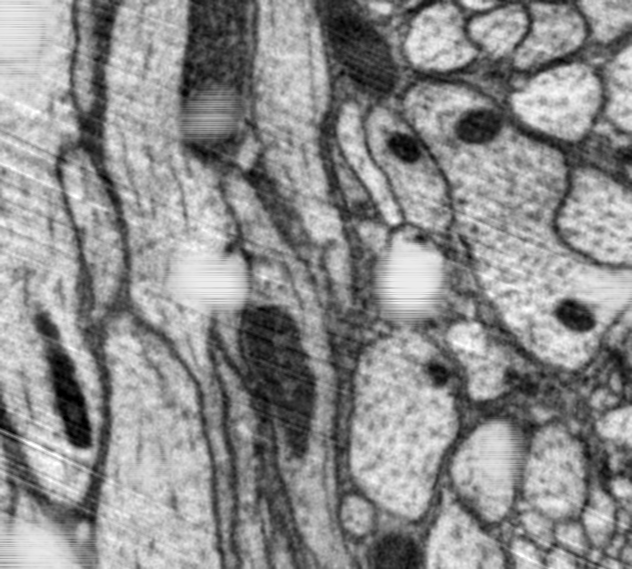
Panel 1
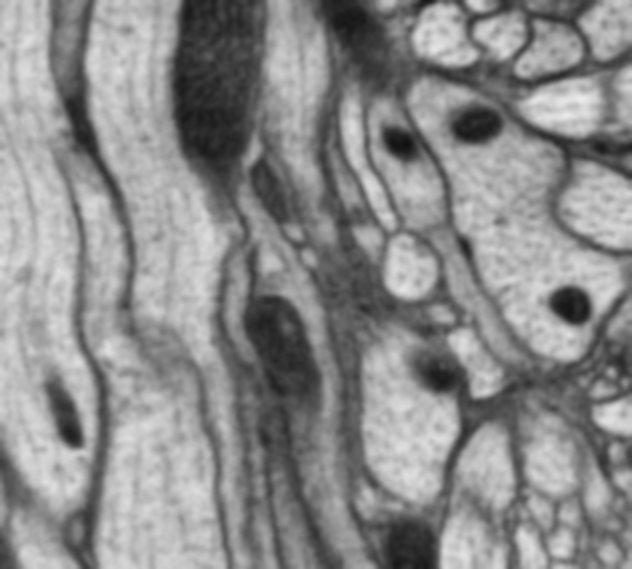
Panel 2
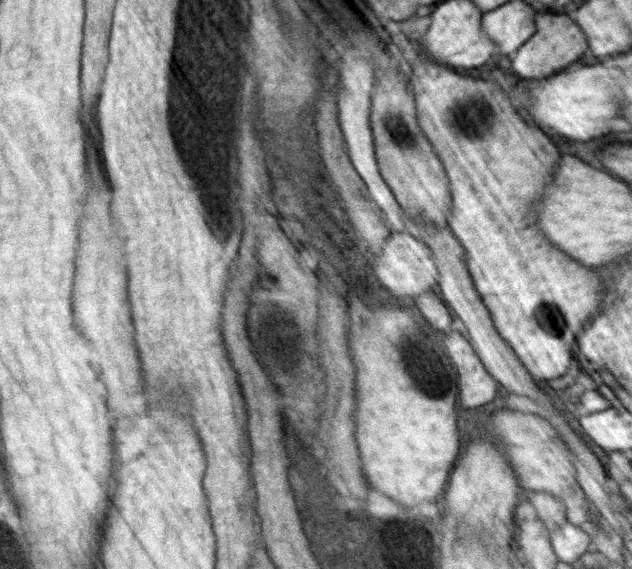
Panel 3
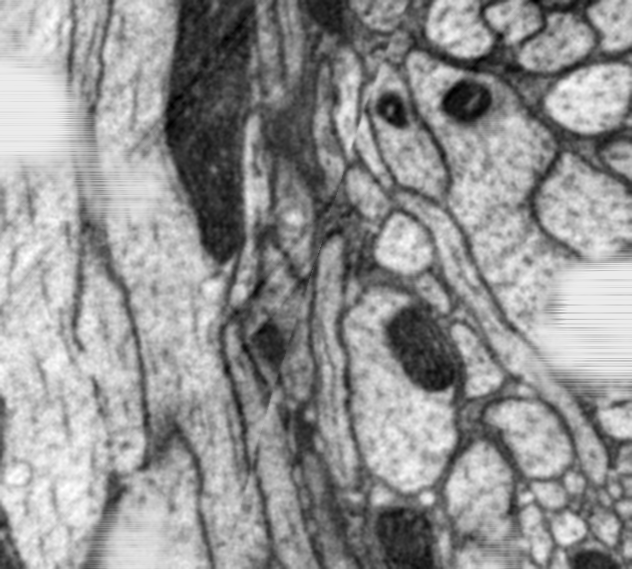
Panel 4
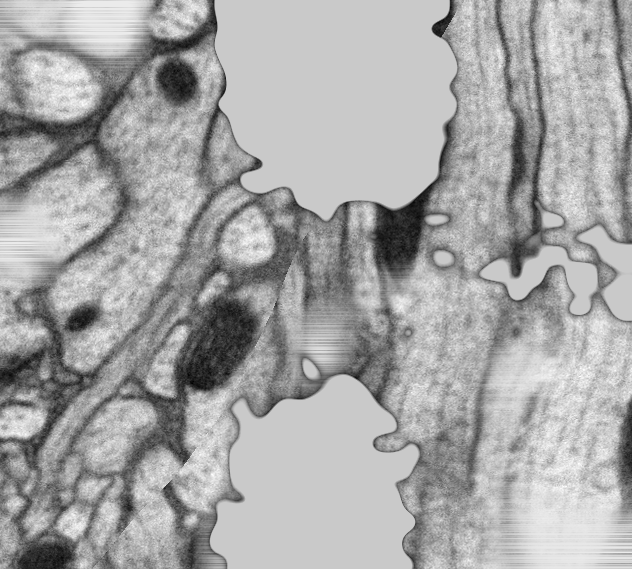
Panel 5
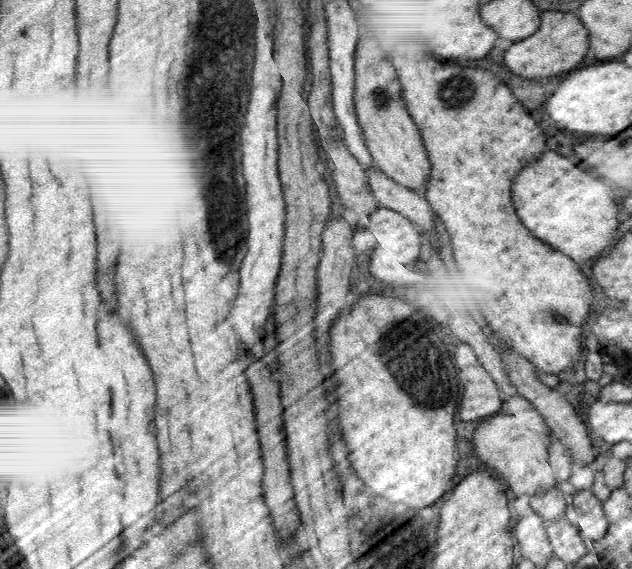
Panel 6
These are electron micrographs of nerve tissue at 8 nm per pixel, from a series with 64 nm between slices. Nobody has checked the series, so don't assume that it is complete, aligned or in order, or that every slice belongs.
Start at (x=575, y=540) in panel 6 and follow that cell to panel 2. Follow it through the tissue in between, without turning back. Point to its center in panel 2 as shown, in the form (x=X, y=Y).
(x=561, y=545)

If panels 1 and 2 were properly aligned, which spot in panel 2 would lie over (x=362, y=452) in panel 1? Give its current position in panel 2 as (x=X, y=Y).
(x=374, y=448)

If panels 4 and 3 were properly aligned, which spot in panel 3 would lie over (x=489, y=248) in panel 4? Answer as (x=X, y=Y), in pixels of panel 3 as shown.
(x=485, y=259)

